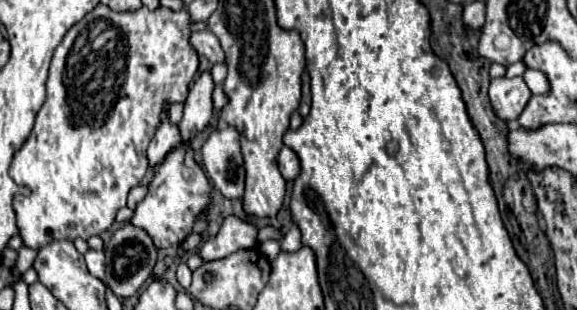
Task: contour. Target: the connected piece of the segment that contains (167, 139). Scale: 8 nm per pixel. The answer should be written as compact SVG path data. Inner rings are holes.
M169 103L163 105L163 113L161 113L161 125L159 129L155 131L151 143L149 143L149 149L147 149L147 157L149 157L149 165L155 165L159 161L165 159L165 155L179 147L183 143L181 139L181 133L179 133L179 125L171 123L169 121Z

